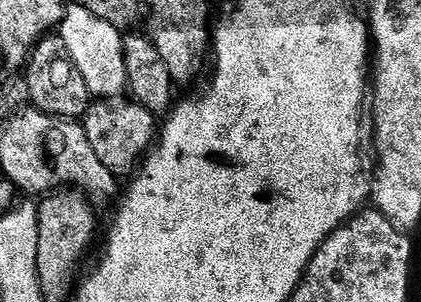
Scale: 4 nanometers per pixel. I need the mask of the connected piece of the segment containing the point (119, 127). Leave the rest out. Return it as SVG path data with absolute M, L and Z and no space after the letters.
M96 100L89 103L82 123L86 130L86 139L90 141L90 147L101 160L102 166L106 166L106 170L110 170L113 176L124 178L143 161L155 145L158 139L158 116L138 103L120 103L124 102Z

